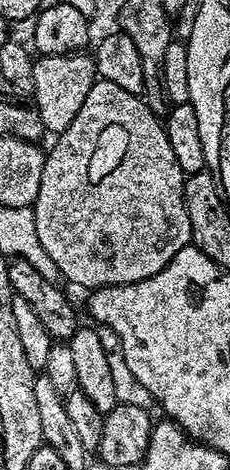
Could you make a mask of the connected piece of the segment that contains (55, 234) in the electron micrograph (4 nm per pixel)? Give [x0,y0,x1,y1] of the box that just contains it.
[31,79,192,291]

